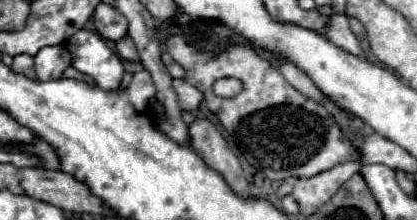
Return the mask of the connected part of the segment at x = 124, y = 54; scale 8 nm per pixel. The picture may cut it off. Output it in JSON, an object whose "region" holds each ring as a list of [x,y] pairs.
{"region":[[[129,36],[117,40],[115,46],[117,46],[117,54],[119,54],[123,60],[139,60],[137,48],[135,48],[135,44],[133,44],[133,40],[131,40]]]}

